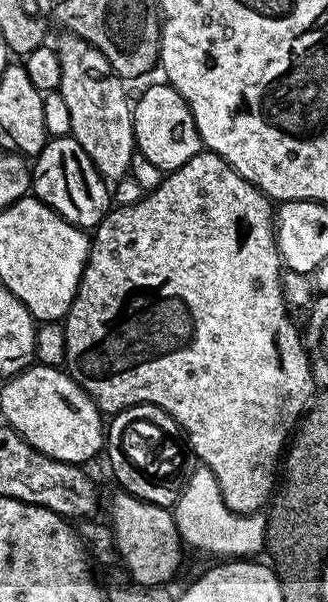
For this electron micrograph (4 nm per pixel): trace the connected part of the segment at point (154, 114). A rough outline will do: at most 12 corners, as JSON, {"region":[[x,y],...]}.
{"region":[[169,84],[134,99],[135,149],[170,172],[204,149]]}

